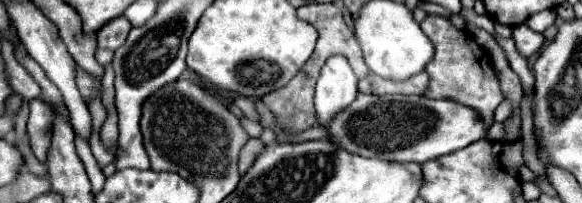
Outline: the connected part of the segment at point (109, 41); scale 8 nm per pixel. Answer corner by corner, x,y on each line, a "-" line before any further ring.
119,16
119,18
115,18
115,20
107,22
107,24
97,32
99,48
117,50
117,48
125,42
125,38
127,38
129,30
131,30
131,24
129,24
123,16

